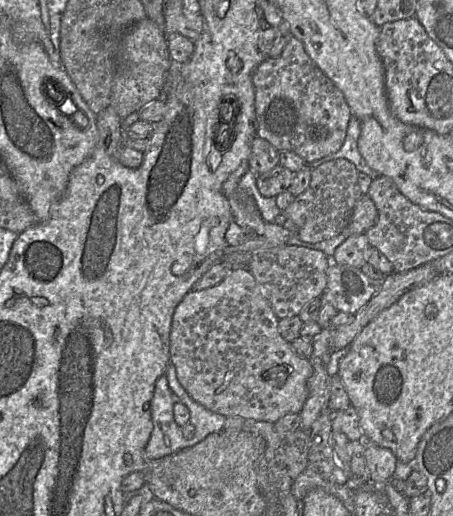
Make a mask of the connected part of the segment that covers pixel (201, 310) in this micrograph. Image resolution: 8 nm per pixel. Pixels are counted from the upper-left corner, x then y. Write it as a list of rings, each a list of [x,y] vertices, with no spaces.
[[[248,268],[232,270],[216,286],[188,292],[174,310],[170,332],[170,363],[175,366],[179,383],[193,400],[208,410],[228,417],[242,417],[256,421],[276,423],[287,414],[299,414],[308,397],[308,380],[313,373],[310,361],[298,355],[291,343],[283,339],[278,330],[279,319],[273,312],[263,290]]]

